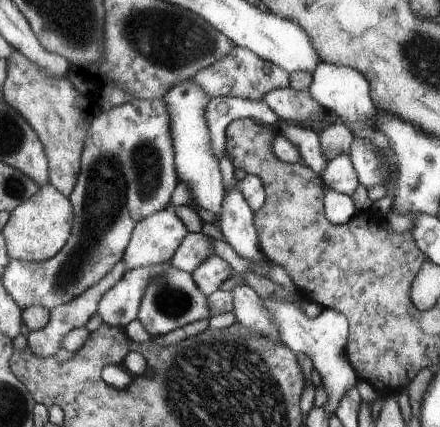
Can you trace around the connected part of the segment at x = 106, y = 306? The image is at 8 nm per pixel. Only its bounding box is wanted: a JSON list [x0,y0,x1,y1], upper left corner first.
[97,263,169,328]

